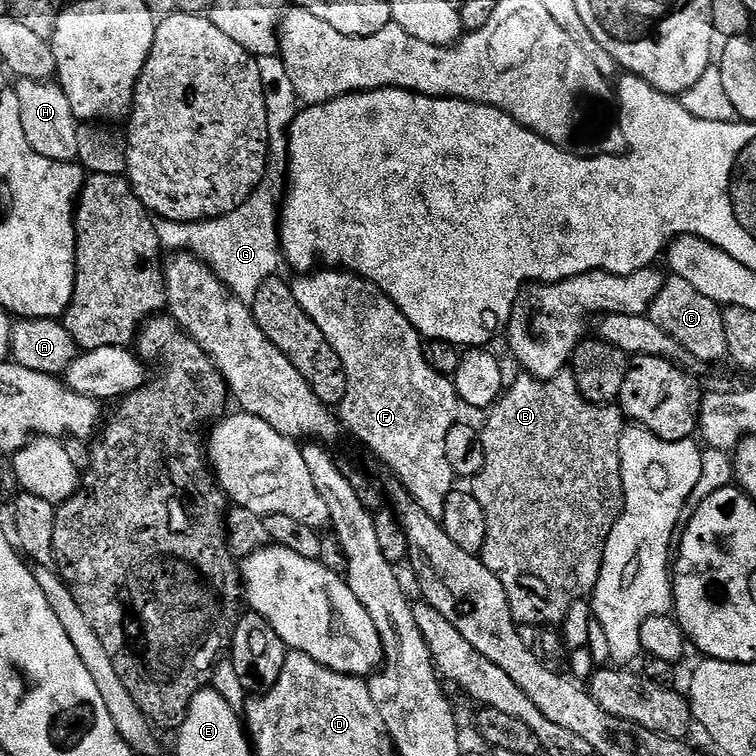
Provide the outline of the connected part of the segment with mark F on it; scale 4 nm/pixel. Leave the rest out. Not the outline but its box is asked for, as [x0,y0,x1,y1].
[291,270,458,517]

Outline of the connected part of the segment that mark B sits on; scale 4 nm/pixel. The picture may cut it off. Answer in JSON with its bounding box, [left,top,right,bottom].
[474,371,626,626]

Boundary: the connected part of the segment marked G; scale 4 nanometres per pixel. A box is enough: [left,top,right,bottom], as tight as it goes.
[155,55,298,305]

